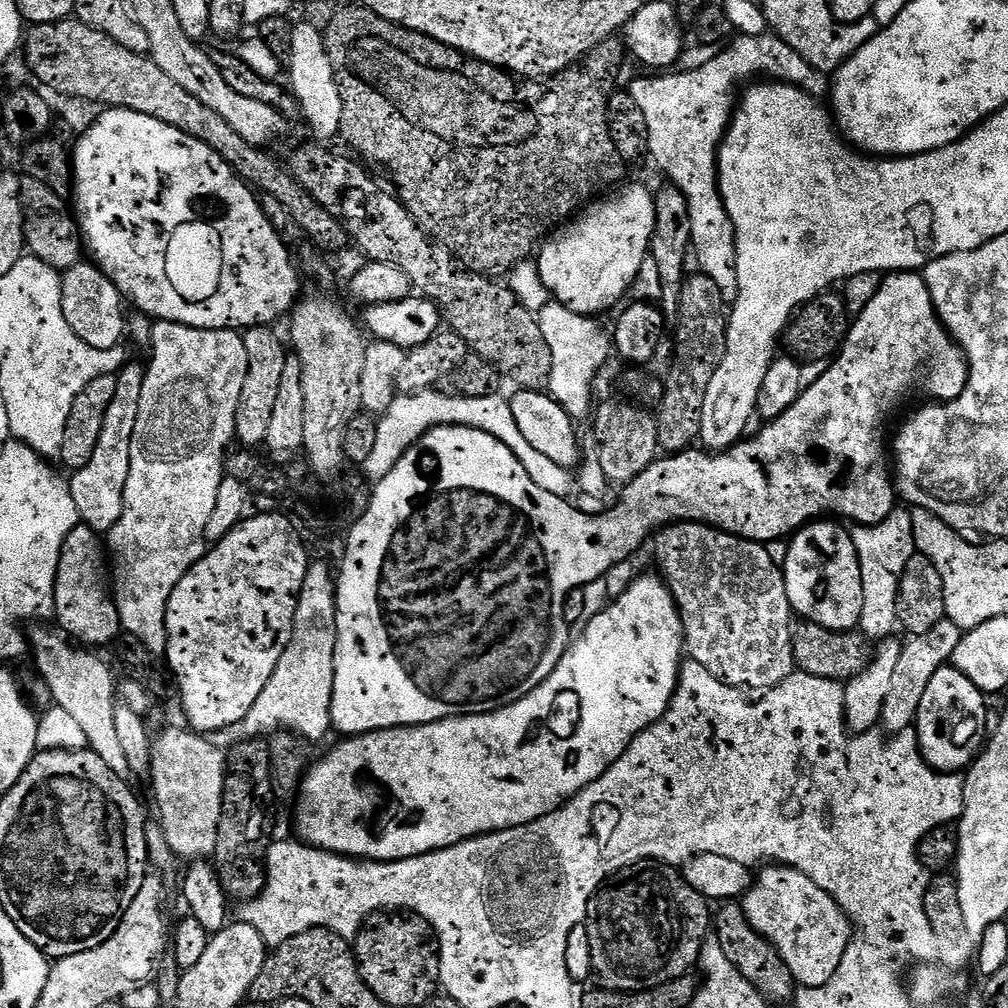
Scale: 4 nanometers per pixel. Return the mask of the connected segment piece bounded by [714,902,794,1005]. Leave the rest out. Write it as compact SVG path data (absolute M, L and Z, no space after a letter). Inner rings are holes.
M724 902L719 905L714 916L714 938L719 941L726 958L734 962L734 966L756 987L773 1005L791 1001L794 996L794 981L790 974L790 966L778 954L778 950L746 918L743 907L736 902ZM720 908L720 912L719 912Z

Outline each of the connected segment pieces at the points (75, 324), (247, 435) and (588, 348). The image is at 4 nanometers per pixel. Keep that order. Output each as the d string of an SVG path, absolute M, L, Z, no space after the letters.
M81 262L72 268L63 269L60 282L62 314L69 322L70 330L74 330L82 342L94 346L94 350L117 347L121 343L120 339L126 336L126 311L114 282L110 282L110 278L106 278L101 268L92 262Z
M257 326L243 333L248 359L248 373L238 402L235 439L248 448L256 448L265 443L270 430L270 418L274 415L274 402L278 399L278 388L282 386L282 370L286 370L289 353L284 353L284 344L272 333L268 326Z
M548 302L544 309L539 309L538 319L552 359L552 373L546 391L571 414L573 421L587 421L594 408L596 379L603 368L609 367L608 355L611 357L614 352L613 337L604 333L599 319L578 314L565 304Z

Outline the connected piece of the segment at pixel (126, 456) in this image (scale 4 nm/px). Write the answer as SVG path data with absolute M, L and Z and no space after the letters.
M125 363L116 376L116 389L114 390L114 402L110 402L106 410L106 418L102 422L102 434L98 434L98 446L94 446L94 455L86 466L75 469L70 476L70 487L74 506L80 515L80 523L92 528L95 532L108 534L118 522L118 518L124 509L124 491L126 490L126 478L130 478L130 438L134 434L134 422L138 422L138 398L142 398L142 382L144 381L145 365Z

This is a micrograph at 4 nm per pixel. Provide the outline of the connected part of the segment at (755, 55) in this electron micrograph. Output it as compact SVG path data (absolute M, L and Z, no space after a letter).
M737 35L735 39L729 48L721 47L721 52L701 68L692 68L689 72L648 74L645 80L636 80L630 86L632 98L646 118L651 159L656 159L657 166L672 179L669 181L682 190L686 206L690 206L692 252L700 263L699 271L705 272L718 285L725 302L735 300L738 290L736 235L720 197L716 181L716 155L720 153L720 144L728 131L738 89L753 78L767 78L772 82L793 84L817 98L823 97L826 92L825 73L790 50L781 36Z

